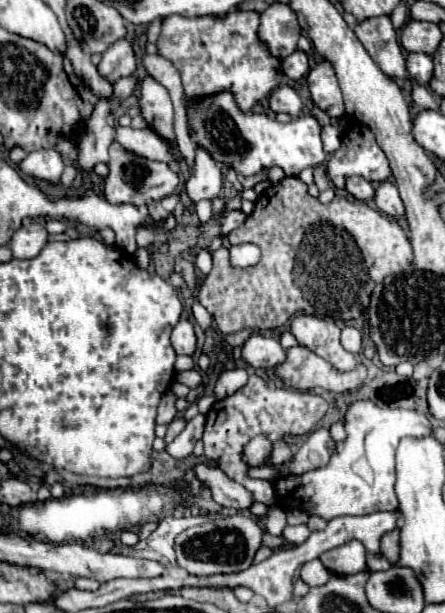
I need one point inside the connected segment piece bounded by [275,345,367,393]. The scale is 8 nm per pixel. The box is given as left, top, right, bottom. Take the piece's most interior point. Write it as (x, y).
(302, 370)

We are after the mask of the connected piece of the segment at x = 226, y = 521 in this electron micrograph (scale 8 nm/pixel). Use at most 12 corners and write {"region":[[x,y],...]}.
{"region":[[217,517],[175,537],[177,565],[207,577],[245,571],[263,527]]}

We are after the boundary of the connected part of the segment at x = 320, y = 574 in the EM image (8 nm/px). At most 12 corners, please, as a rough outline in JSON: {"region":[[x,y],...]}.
{"region":[[319,559],[307,561],[301,579],[309,587],[325,585],[331,577]]}

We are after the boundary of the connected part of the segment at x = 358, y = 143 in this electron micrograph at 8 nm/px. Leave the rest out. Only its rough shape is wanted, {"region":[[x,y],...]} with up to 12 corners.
{"region":[[347,131],[347,149],[327,163],[337,189],[359,175],[367,181],[391,177],[389,161],[373,133]]}

